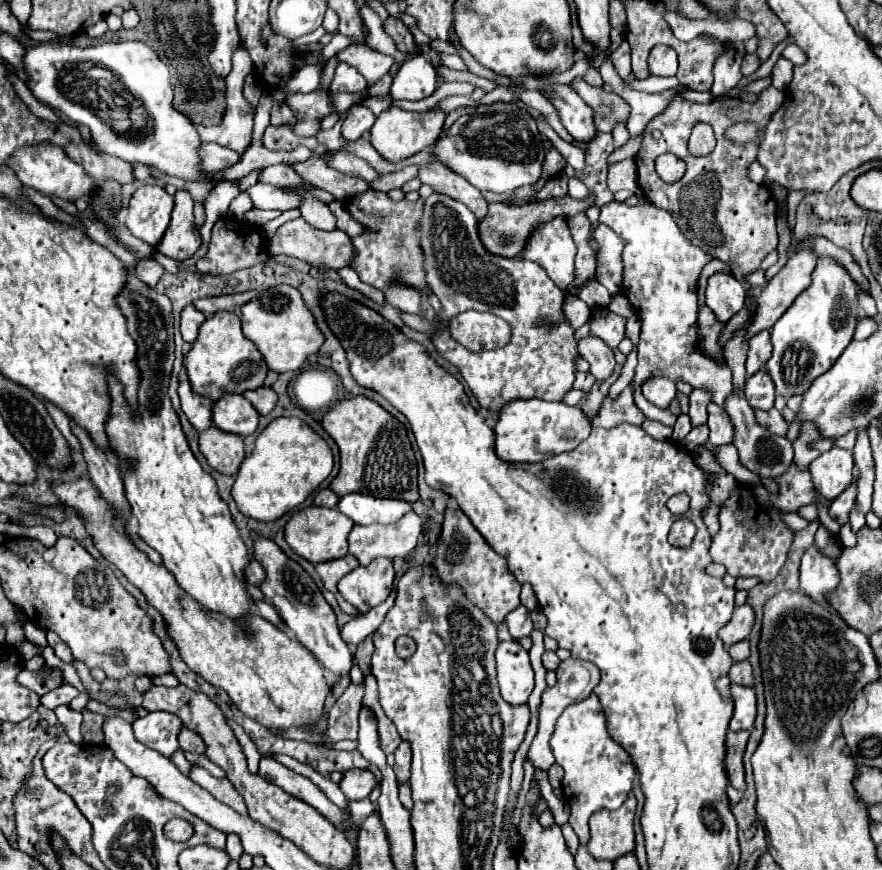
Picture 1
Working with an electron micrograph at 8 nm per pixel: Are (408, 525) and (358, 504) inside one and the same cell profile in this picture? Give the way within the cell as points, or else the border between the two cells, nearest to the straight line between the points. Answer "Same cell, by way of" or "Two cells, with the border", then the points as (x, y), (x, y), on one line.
Two cells, with the border (355, 524), (366, 526), (376, 523), (382, 525), (397, 523), (406, 513), (413, 510)

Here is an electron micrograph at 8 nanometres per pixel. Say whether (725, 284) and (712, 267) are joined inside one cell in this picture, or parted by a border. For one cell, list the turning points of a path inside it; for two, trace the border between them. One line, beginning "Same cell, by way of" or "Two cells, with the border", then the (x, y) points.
Two cells, with the border (706, 305), (706, 287), (708, 286), (708, 279), (712, 275), (714, 275), (714, 273), (724, 272), (731, 274)

